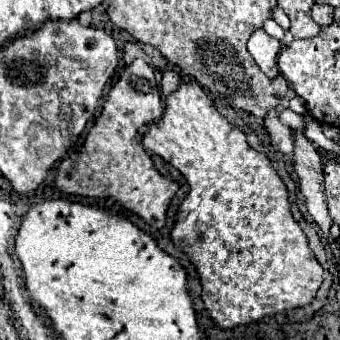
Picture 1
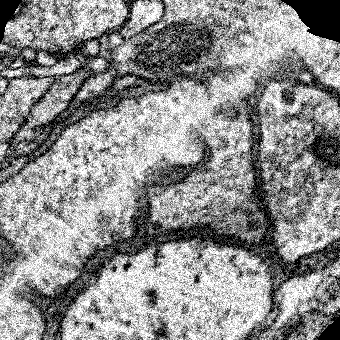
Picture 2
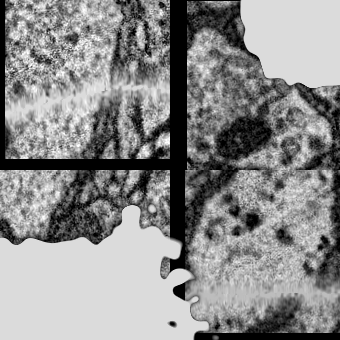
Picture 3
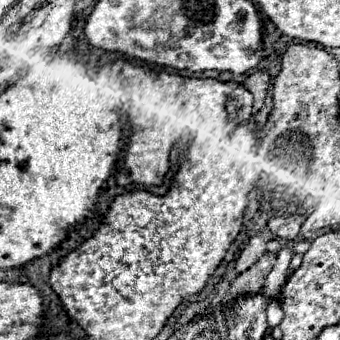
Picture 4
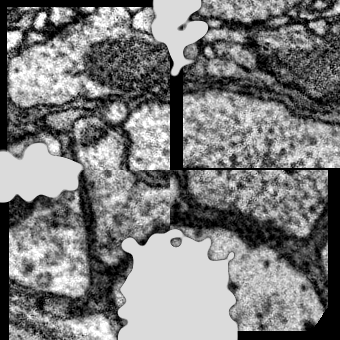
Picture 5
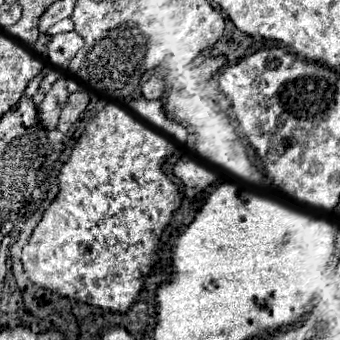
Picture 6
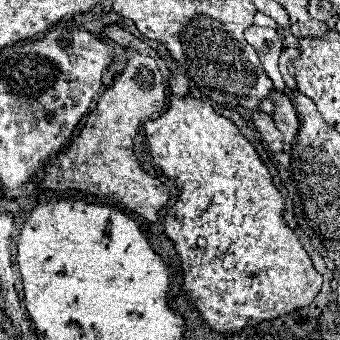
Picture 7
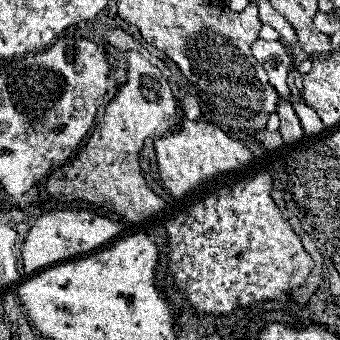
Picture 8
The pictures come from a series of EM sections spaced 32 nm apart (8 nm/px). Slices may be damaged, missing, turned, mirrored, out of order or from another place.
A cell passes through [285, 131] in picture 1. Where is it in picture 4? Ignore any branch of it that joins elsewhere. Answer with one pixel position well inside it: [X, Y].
[256, 247]

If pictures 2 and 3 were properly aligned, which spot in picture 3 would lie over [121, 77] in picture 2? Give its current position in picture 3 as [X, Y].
[92, 192]

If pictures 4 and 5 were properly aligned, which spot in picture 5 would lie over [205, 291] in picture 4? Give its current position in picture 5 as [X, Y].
[279, 95]

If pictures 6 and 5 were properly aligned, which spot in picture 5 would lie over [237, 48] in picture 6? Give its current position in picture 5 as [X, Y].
[21, 126]

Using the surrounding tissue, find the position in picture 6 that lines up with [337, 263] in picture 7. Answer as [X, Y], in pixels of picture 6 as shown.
[6, 238]

